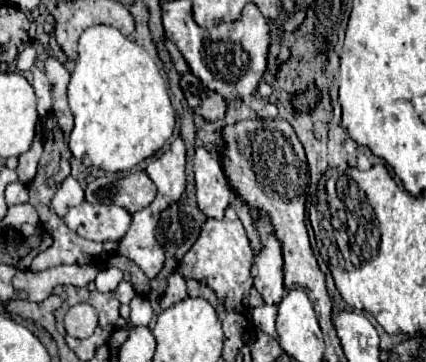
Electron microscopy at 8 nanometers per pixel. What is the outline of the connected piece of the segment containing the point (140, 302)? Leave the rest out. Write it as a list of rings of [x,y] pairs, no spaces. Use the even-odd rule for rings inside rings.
[[[135,296],[129,306],[131,306],[131,322],[135,326],[147,326],[151,322],[153,310],[151,310],[151,304],[149,304],[147,298]]]

